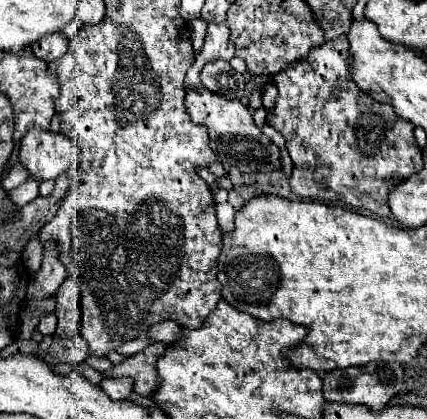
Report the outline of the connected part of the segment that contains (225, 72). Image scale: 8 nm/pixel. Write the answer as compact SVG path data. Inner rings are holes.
M225 60L207 62L207 66L203 66L201 70L201 84L213 94L221 94L229 98L239 98L245 92L243 74L235 72Z

